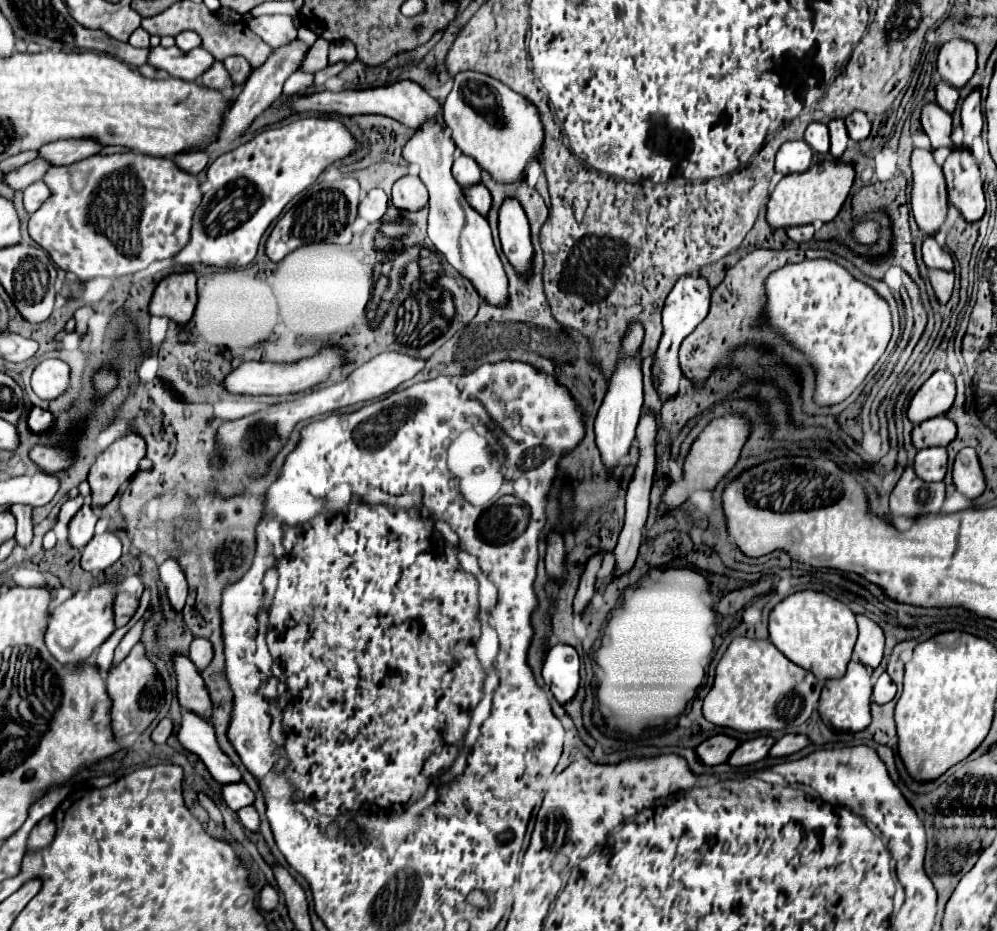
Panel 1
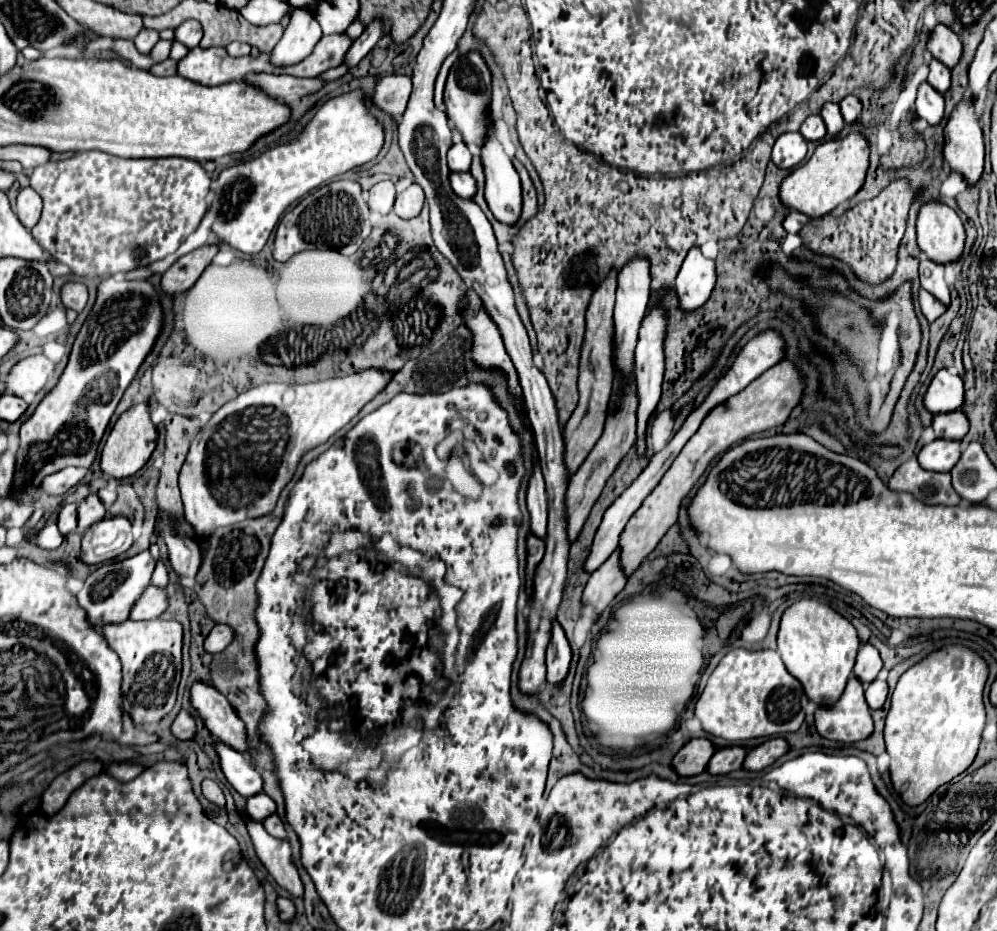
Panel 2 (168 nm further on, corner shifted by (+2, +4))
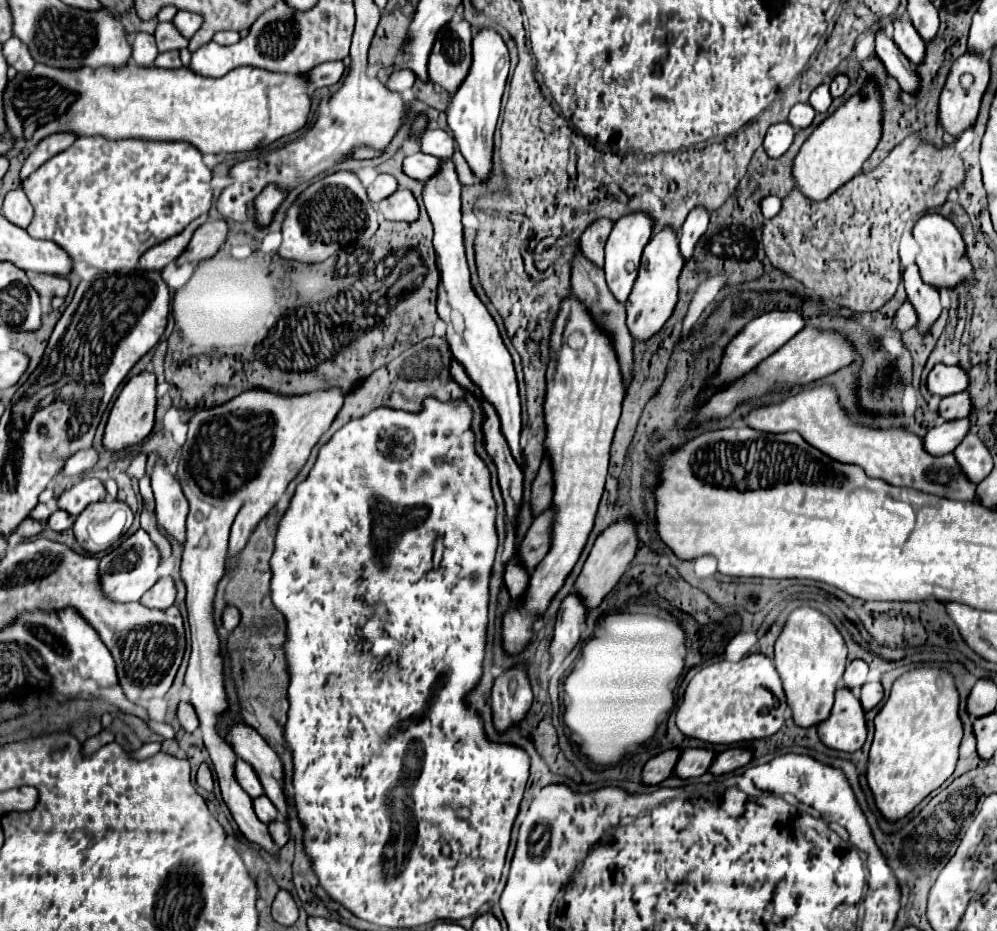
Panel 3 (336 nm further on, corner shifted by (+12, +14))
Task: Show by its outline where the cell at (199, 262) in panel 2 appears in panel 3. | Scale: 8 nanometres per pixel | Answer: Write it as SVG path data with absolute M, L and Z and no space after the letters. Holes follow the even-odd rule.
M208 220L194 232L190 244L178 256L178 264L212 258L226 240L226 234L228 234L228 224L224 220Z

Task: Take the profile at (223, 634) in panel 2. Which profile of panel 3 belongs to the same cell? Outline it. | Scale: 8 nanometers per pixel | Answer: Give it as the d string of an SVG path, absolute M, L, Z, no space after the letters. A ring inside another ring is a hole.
M226 606L222 612L222 626L230 632L238 626L238 622L240 622L240 612L234 606Z

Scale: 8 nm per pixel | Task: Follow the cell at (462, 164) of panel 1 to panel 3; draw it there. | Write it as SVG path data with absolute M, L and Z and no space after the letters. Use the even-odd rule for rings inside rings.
M426 130L424 138L420 140L420 150L440 160L450 160L456 150L456 142L446 130Z

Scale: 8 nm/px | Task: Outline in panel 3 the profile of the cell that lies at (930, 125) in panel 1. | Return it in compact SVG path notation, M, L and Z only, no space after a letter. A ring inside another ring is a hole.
M884 32L876 34L876 54L882 60L886 72L898 80L902 92L906 92L910 96L920 92L920 76L916 74L912 62L908 62L908 58L904 58L904 54L894 44L894 40L890 40Z

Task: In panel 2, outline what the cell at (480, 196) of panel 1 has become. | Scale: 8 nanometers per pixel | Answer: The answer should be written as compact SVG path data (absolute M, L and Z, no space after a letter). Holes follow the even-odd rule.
M450 172L450 188L462 198L472 198L476 192L476 182L470 172Z

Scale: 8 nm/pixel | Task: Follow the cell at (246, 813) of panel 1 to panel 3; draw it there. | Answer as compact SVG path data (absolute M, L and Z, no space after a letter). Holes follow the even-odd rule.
M282 818L272 820L272 822L268 824L268 830L270 830L272 840L274 840L280 848L282 848L282 846L288 842L288 838L290 838L290 830L288 830L288 826L286 826L286 822L284 822Z

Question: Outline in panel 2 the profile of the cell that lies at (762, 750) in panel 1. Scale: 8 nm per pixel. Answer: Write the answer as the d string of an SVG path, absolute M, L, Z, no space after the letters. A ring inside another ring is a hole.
M740 746L720 748L720 750L716 750L714 756L710 758L706 770L708 770L712 776L730 774L730 772L742 768L744 758L746 758L746 748L740 748Z

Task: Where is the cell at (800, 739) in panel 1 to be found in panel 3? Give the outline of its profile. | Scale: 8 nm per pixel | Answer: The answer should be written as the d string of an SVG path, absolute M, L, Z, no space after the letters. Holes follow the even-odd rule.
M728 748L716 756L714 766L710 768L712 774L728 774L736 768L746 766L752 760L752 748Z

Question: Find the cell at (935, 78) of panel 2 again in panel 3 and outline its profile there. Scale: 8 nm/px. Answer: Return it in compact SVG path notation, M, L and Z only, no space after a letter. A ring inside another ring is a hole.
M894 20L894 42L914 66L924 62L926 42L920 38L920 34L914 30L912 24L902 22L902 20Z

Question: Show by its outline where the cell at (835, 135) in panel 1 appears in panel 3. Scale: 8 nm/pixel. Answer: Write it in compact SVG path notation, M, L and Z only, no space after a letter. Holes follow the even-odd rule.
M820 84L812 94L810 94L810 104L814 106L816 112L828 112L830 104L832 104L832 96L830 96L830 88L828 84Z

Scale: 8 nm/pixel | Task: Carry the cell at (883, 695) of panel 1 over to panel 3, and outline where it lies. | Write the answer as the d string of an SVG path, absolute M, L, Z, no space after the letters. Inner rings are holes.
M866 682L860 690L860 702L862 702L862 708L864 710L872 710L884 696L884 690L882 690L882 684L880 682Z

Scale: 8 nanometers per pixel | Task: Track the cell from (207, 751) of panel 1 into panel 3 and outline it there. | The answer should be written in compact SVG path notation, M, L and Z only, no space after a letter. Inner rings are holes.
M236 760L236 766L234 766L234 776L236 776L236 780L238 780L238 784L252 796L252 798L256 798L256 796L260 796L264 790L262 790L262 784L260 784L260 780L258 780L258 776L256 776L256 772L254 772L254 768L248 764L248 762L244 762L244 760Z

